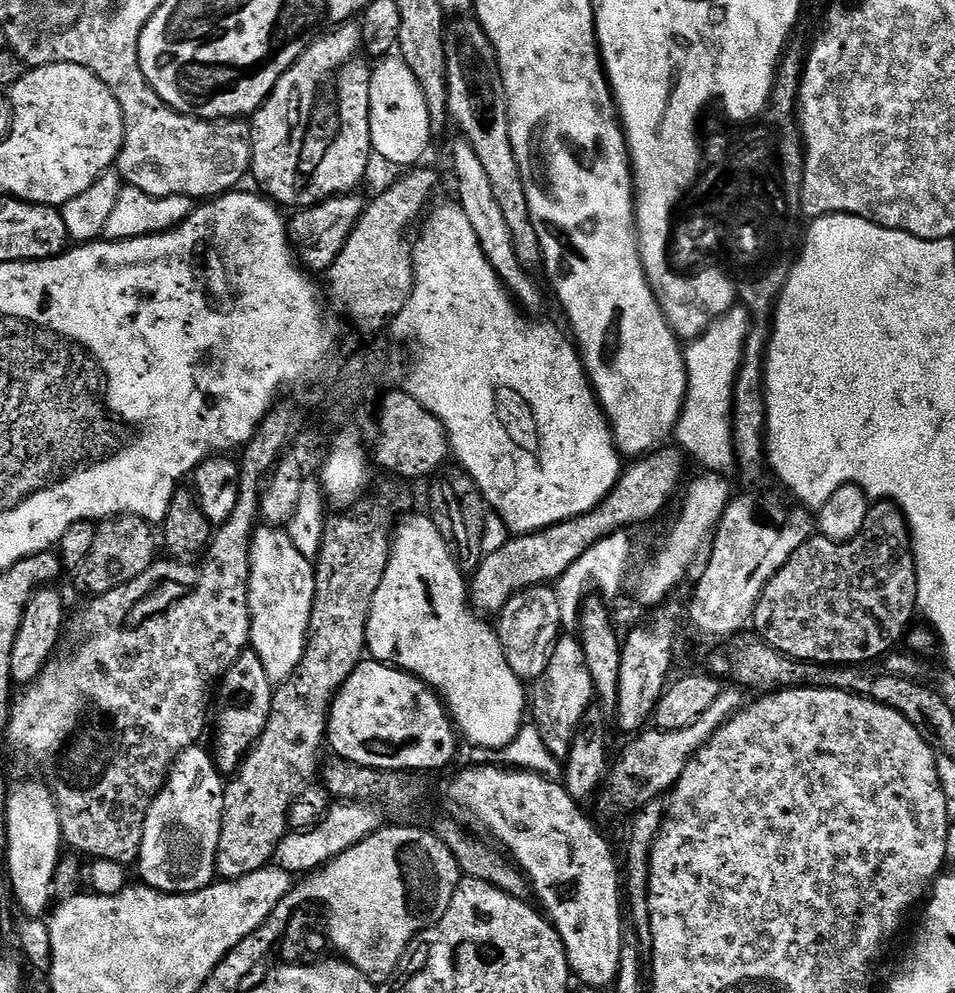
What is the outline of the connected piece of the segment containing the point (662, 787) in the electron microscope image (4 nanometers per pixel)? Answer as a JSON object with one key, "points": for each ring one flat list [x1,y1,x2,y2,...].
{"points":[[731,687,721,690,711,704,710,710,706,710,706,714,702,718,698,718,698,722,686,726,686,730,670,732,645,730,629,739,632,741,625,746,624,757,617,764,615,761,611,765,606,777,608,800,618,811,628,812,627,814,635,813,636,809,641,808,643,804,661,799,665,793,676,787,682,770,686,770,686,766,692,761,694,754,698,754,698,750,702,750,702,746,706,746,706,742,710,742,713,734,730,717,735,716,741,708,745,707,746,699,744,700,743,696,745,693,739,687]]}

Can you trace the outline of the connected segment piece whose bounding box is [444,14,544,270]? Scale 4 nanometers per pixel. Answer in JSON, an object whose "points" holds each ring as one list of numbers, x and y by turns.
{"points":[[460,14,456,20,444,30,446,46,446,74,448,75,448,115,453,125,460,127,459,135,474,146,474,154,482,161,486,174,490,177,490,186,494,190,494,198,498,198,498,206,502,206,502,215,506,217,506,226,510,226,510,234,514,238,514,254,518,254,518,262,529,270,541,267,544,255,538,242,538,233,534,230,534,222,530,218,530,202,526,202,526,186,522,182,522,174,518,166,518,158,514,154,514,146,510,142,510,118,508,117,508,99,506,86,502,78,500,63,496,57,494,46,480,25,480,21,472,14]]}

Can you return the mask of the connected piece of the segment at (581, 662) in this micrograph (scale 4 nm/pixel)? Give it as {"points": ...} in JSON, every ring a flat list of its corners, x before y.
{"points":[[561,635,554,646,554,654,550,654,550,663,546,670,530,688,530,720,542,734,542,742,546,742,546,750,563,762,568,759,570,748,576,738,576,731,584,720,588,709,594,704,594,689,590,678,590,666,586,666,584,645,575,635]]}

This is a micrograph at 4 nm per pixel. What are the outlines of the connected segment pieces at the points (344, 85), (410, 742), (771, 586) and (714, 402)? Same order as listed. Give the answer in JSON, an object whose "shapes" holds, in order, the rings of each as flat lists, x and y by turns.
{"shapes":[[[349,22,340,25,338,28,333,28,331,32,313,42,302,54,302,58,298,58,298,62,294,62,294,66,290,70,286,70,286,74,282,74,278,86,274,86,274,90,268,96,268,100,254,113,250,120,250,131,252,134,252,167,250,176,251,179,256,179,257,186,255,185,255,187,263,195,267,196,273,204,284,210,289,210,288,208,292,208,291,210,303,210,305,208,313,208,314,205,321,204,323,200,328,200,332,196,352,194,359,189,356,187,363,182,364,175,368,172,368,159,373,159,374,156,370,134,370,86,372,72,373,65,370,63,368,52,364,49,364,29,359,23]],[[371,658,361,660,350,678,341,686,328,716,327,747,333,748,336,751,333,753,339,759,383,772,425,774,424,772,432,772,435,768,444,768,456,756,456,740,458,741,458,732,444,701,423,680,401,668]],[[876,502,871,505,861,532,853,540,836,543,833,540,828,540,824,535,816,534,813,535,811,540,806,541,802,546,798,546,798,550,794,550,794,554,790,554,786,566,782,566,782,570,778,570,778,574,774,578,770,578,770,582,762,590,762,598,758,602,754,617,755,635,774,650,786,654,791,660,807,660,825,666,864,666,867,665,867,660,876,660,879,656,881,658,887,657,899,645,896,643,899,640,901,643,905,639,906,633,913,623,913,621,911,622,912,615,915,617,918,612,917,598,916,559,912,553,912,533,908,530,908,519,897,504]],[[734,306,731,310,726,313,725,316,719,316,717,320,715,320,708,329,705,330,700,336,696,337,695,340,691,341,684,348,684,365,686,366,686,370,688,371,688,393,686,394,686,398,684,399,684,409,680,411,680,417,678,418,678,422,676,423,676,430,674,433,674,440,677,445,689,457,693,456,694,459,697,460,698,463,701,464,701,469,707,470,709,472,719,472,721,474,727,473,731,469,734,464,734,453,732,450,732,391,734,390,734,382,736,381,736,375,738,374,738,370,740,369,740,359,744,357,744,340,748,337,748,329,750,327,750,313,747,308,743,306]]]}

